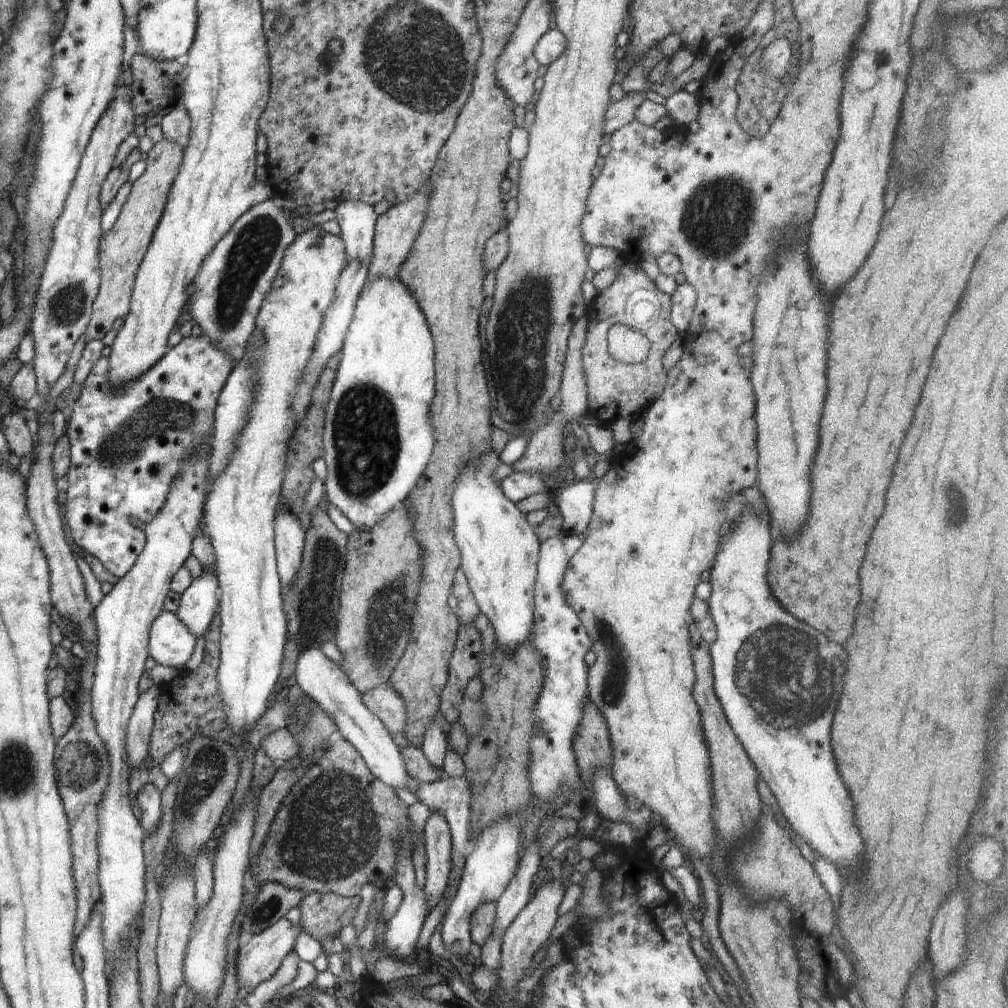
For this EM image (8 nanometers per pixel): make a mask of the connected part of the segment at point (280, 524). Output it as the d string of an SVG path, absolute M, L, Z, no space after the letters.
M292 511L277 512L274 518L274 540L277 569L283 588L294 584L300 570L305 532Z

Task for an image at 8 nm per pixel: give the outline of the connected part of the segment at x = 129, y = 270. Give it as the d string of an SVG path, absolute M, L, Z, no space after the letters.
M164 138L153 144L146 156L146 169L138 179L133 181L130 194L122 205L118 220L108 234L103 234L100 244L100 293L93 306L92 320L85 330L86 344L92 340L102 340L112 330L112 324L116 319L128 314L137 273L140 272L141 263L152 242L154 231L162 218L166 196L180 170L183 152L182 146Z

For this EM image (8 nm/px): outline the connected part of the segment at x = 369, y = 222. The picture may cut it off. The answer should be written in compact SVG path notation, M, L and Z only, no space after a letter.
M340 202L333 207L337 218L334 229L346 246L348 259L370 260L372 248L374 248L375 226L378 217L374 208L365 202Z

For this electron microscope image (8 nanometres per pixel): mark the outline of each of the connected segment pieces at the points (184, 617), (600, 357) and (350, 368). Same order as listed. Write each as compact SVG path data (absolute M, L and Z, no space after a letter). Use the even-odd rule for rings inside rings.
M213 570L193 579L192 584L181 594L174 614L196 638L208 634L214 612L219 612L218 592L218 578Z
M639 262L621 266L612 284L606 289L603 289L602 292L599 292L594 300L590 304L587 304L586 317L588 324L586 344L582 348L582 366L584 366L584 374L586 374L588 393L588 409L586 410L587 417L585 417L585 422L589 421L589 419L592 421L598 420L598 426L606 428L607 430L610 430L612 425L620 419L628 419L630 424L632 424L646 410L649 410L648 408L652 406L654 400L662 394L662 391L666 388L666 379L668 378L667 370L662 366L662 357L670 350L670 346L672 346L672 343L677 339L678 335L676 327L671 322L671 308L671 297L656 288L655 282L652 282L646 276ZM626 314L628 316L638 316L638 326L634 326L634 329L640 328L639 331L645 333L651 344L648 358L644 362L640 362L640 364L620 364L610 356L610 352L607 349L607 334L609 328L616 323L625 324L626 318L624 316Z
M376 278L372 282L366 282L360 298L356 300L354 306L354 314L352 314L352 322L346 330L343 340L343 346L340 350L338 368L335 372L335 379L331 386L331 392L328 399L328 406L325 410L325 421L323 426L323 446L324 446L324 462L327 466L327 476L325 483L325 493L328 496L329 502L334 504L348 520L355 526L356 529L368 528L374 526L380 516L388 513L399 503L404 501L404 498L410 494L410 490L418 485L418 480L421 480L422 472L430 460L432 448L434 448L434 428L432 428L432 418L430 418L430 406L436 394L435 389L435 357L436 343L433 341L430 328L426 322L426 317L422 314L416 298L412 296L412 292L406 288L406 284L399 278Z

